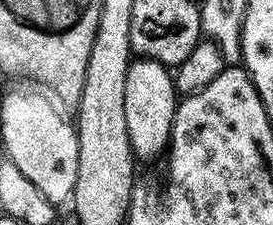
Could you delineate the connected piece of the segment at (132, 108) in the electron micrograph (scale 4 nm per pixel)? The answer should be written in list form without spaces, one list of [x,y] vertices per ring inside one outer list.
[[[133,59],[128,70],[128,80],[124,80],[124,116],[128,119],[130,147],[139,159],[154,158],[169,147],[175,105],[175,79],[171,71],[158,61]]]

